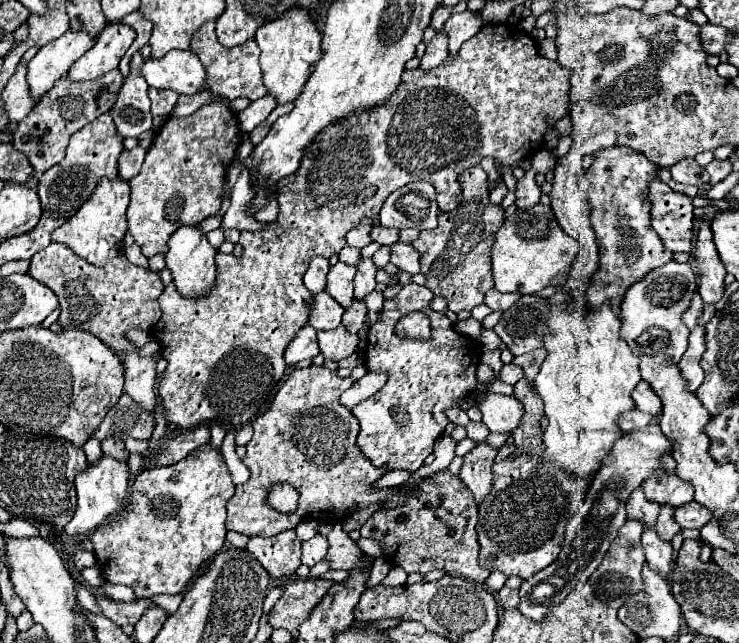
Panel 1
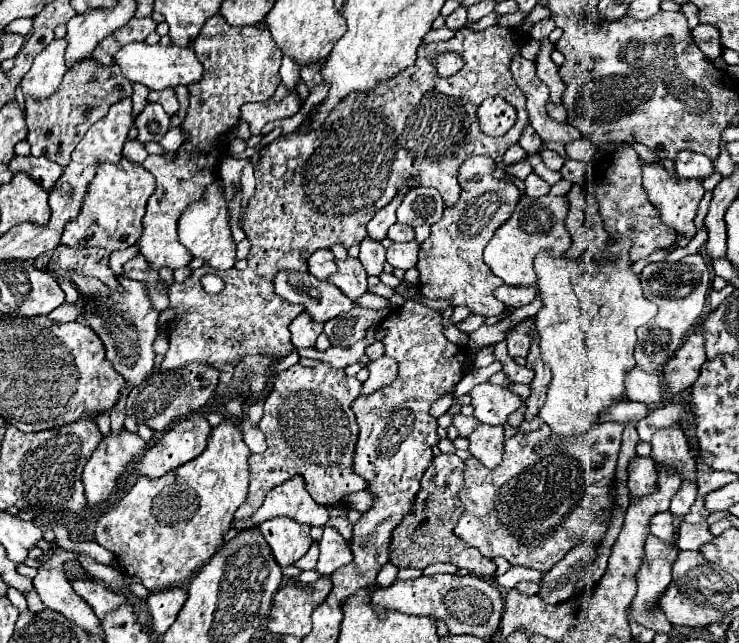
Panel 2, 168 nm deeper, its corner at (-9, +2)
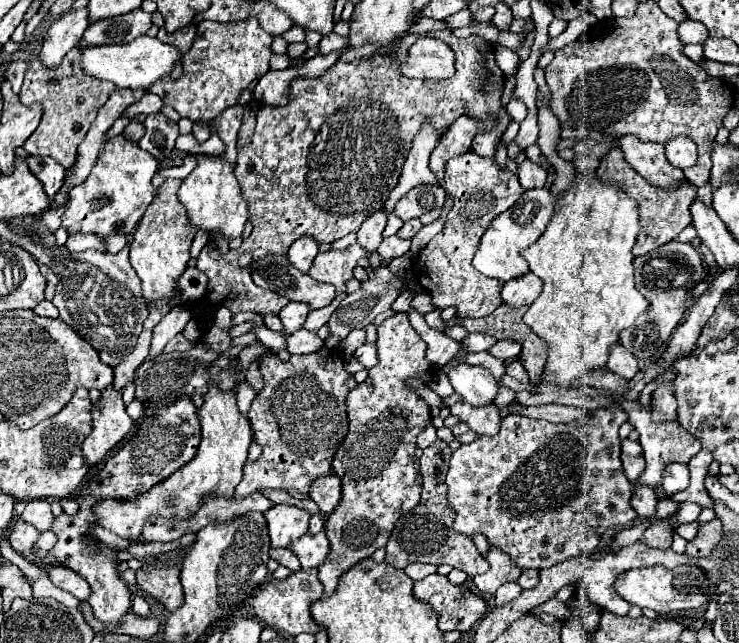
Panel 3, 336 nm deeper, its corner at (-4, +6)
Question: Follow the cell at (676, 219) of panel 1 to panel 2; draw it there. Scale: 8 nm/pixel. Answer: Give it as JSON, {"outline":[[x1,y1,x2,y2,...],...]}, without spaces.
{"outline":[[642,164,642,180,644,180,644,190,648,194,648,200,660,210,662,222,678,230,680,236,692,240,696,234,694,226,694,216,698,210,698,204,704,196,704,188,700,180,690,180,690,178,674,178,668,174,668,170,662,164]]}

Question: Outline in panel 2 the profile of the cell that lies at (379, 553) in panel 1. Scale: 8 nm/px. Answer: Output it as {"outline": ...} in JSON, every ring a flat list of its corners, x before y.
{"outline":[[346,515,330,518,326,526,335,528,347,541,352,538,352,525,349,523]]}

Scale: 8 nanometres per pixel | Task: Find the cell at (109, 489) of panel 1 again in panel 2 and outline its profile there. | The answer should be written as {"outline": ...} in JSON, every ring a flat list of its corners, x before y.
{"outline":[[122,428,118,434,110,432,108,436,104,436,104,438,100,440,100,444,98,444,96,450,92,452,90,460,86,462,84,474,82,474,82,482,84,482,86,498,88,498,88,504,90,504,90,506,108,500,108,496,118,490,118,478,122,476,122,472,126,470,126,466,128,466,132,460,138,458,138,454,144,450,144,446,146,446,146,442,144,442,138,434,128,432,126,428]]}

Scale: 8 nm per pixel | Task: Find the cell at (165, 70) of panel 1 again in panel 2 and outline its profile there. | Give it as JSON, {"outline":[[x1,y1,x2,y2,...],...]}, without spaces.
{"outline":[[132,42,124,46,116,56,114,64,122,68,122,74,132,82,132,84,144,84,148,90,166,90,174,88,178,84,190,86,202,78,202,66,190,46,180,48,180,46,160,46,160,44,146,44,146,42]]}

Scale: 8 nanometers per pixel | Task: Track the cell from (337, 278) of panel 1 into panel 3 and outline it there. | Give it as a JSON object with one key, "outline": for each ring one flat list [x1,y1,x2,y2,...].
{"outline":[[353,244,345,250,329,250,329,252,319,252,309,276,319,280,319,282,329,282,337,288,337,292,345,292,345,284,353,278,353,268,357,266,359,258,365,258,367,254,363,252,361,246]]}

